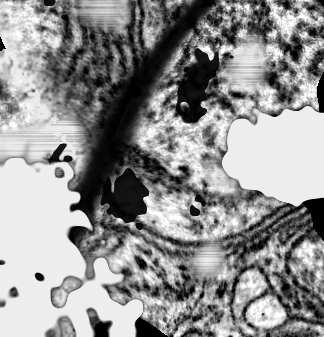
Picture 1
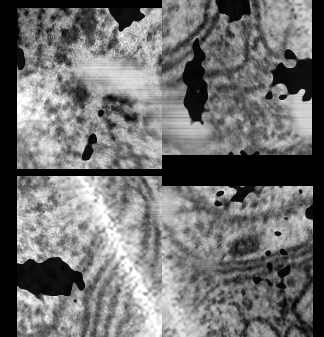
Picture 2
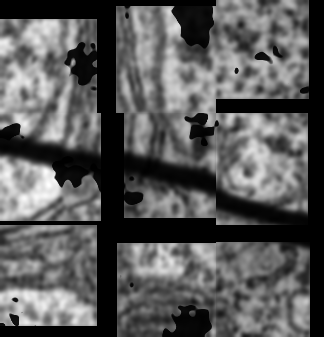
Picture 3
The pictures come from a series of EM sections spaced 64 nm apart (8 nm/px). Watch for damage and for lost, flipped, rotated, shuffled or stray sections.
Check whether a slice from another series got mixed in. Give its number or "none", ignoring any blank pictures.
none

